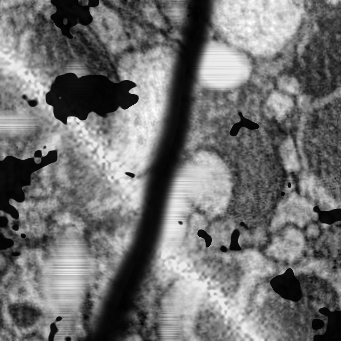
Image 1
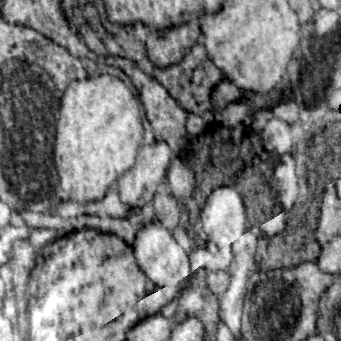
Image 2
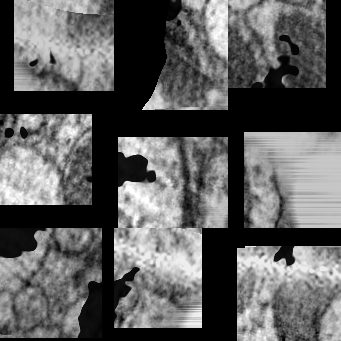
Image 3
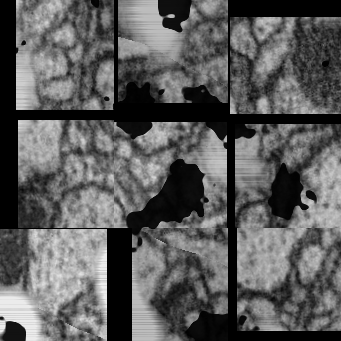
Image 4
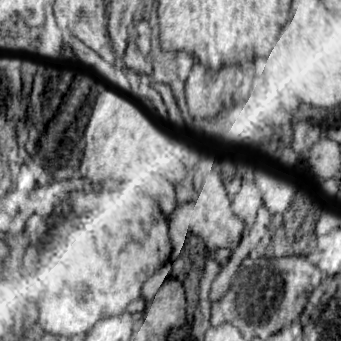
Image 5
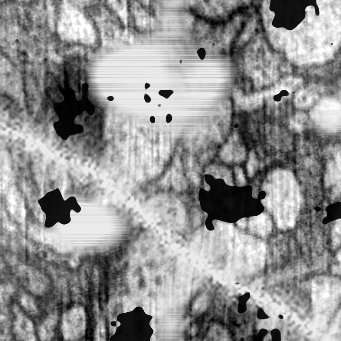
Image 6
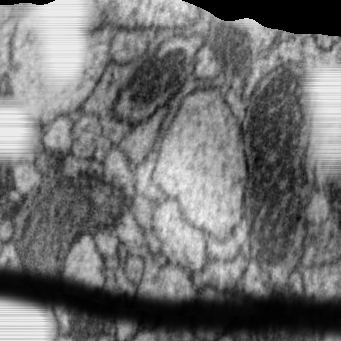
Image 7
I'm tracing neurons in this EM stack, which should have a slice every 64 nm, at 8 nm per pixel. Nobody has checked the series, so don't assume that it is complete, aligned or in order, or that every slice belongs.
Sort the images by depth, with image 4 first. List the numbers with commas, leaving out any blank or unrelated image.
4, 6, 5, 2, 1, 3, 7

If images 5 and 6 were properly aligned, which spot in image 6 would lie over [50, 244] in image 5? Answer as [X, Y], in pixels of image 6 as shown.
[107, 260]

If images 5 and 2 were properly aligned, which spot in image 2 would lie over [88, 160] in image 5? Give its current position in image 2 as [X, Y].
[60, 185]

